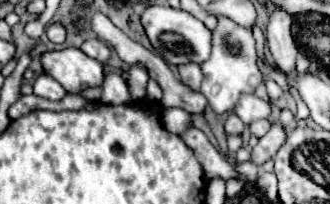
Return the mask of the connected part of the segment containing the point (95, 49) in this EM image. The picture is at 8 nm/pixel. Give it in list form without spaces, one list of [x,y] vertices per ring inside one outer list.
[[[100,39],[84,41],[82,47],[80,47],[80,51],[84,51],[88,57],[92,57],[96,61],[102,61],[102,63],[108,61],[108,57],[110,57],[110,47],[104,41],[100,41]]]

